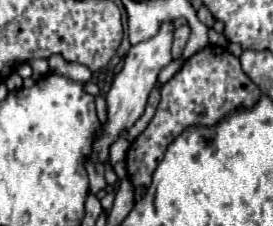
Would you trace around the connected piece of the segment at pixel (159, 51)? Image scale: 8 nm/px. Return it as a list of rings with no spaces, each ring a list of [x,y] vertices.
[[[170,20],[162,22],[156,36],[152,36],[150,40],[140,42],[140,44],[130,48],[122,72],[114,78],[114,82],[112,82],[108,94],[106,94],[108,122],[106,122],[106,126],[102,126],[102,132],[98,134],[98,138],[94,142],[94,150],[92,150],[92,160],[94,162],[106,162],[110,144],[118,138],[118,134],[122,130],[128,130],[140,118],[140,114],[144,114],[148,94],[156,86],[156,78],[158,78],[160,70],[166,68],[172,62],[172,30],[176,30],[174,22],[170,22]]]

